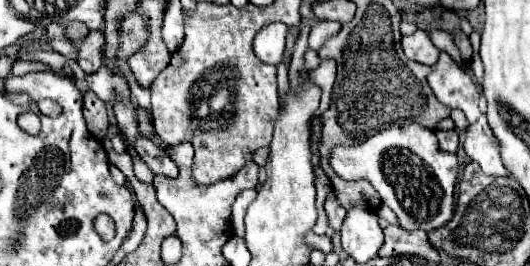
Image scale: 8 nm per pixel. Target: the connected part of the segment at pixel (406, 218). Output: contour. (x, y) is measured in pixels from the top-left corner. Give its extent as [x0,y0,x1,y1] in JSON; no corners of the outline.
[329,126,459,232]

